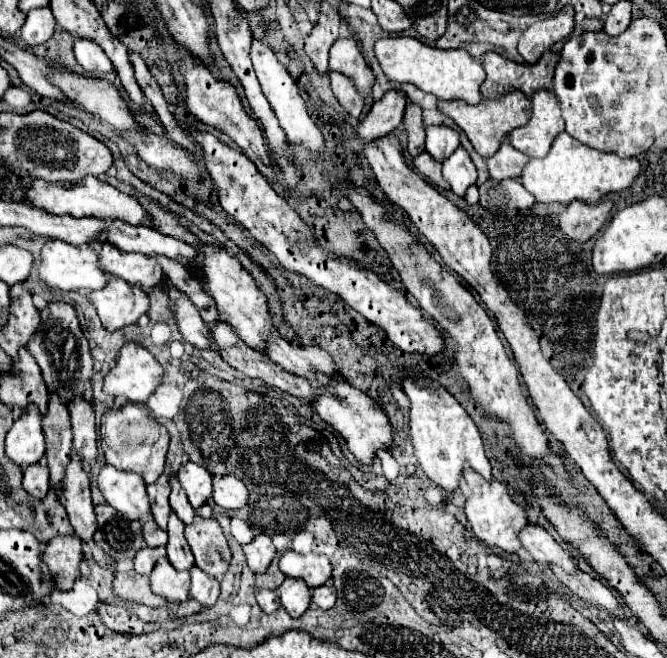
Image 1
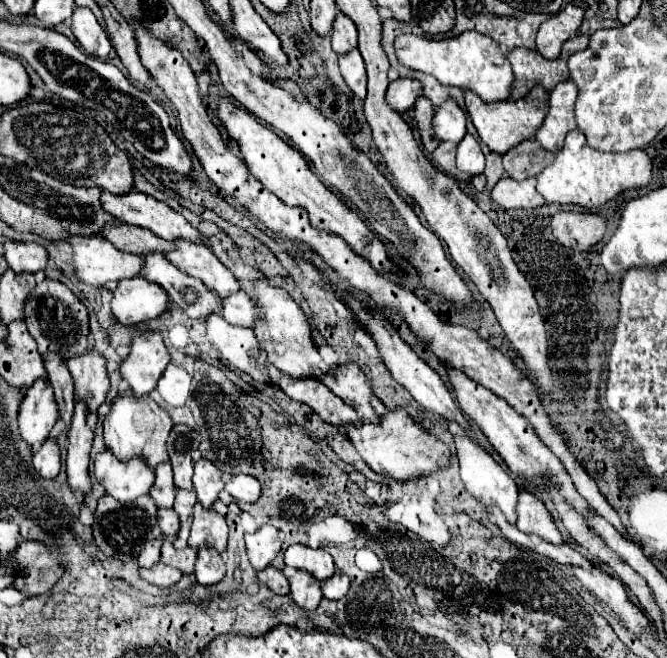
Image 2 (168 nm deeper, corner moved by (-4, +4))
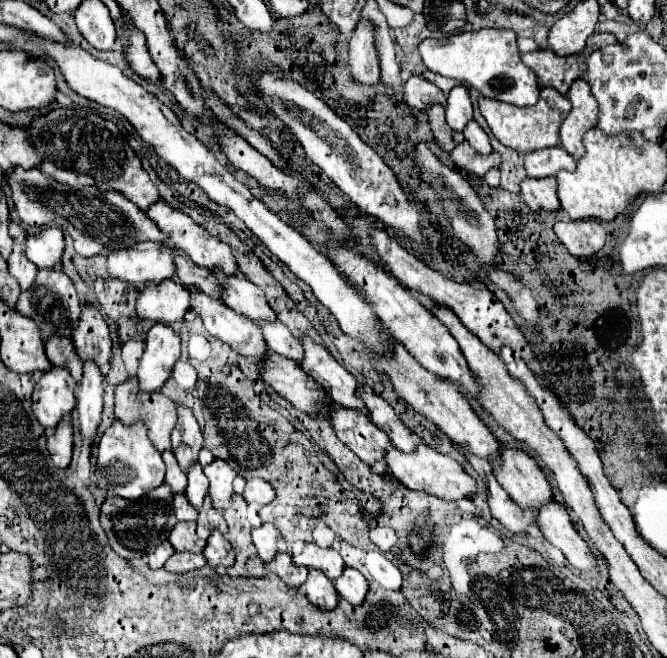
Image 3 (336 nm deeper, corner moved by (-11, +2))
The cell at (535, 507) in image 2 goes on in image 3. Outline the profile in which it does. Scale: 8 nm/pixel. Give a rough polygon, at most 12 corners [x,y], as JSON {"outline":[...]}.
{"outline":[[502,449],[494,475],[518,507],[538,511],[554,499],[530,455]]}

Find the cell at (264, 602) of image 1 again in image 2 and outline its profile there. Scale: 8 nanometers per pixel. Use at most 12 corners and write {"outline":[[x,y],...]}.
{"outline":[[277,567],[257,573],[277,595],[289,593],[289,581]]}

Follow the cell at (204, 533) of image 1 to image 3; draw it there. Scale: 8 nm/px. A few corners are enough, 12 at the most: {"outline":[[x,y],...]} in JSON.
{"outline":[[210,499],[198,515],[198,537],[208,539],[214,529],[228,533],[222,513]]}

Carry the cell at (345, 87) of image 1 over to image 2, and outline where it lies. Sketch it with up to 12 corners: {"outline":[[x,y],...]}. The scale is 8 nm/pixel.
{"outline":[[359,49],[339,55],[349,89],[363,99],[367,73]]}

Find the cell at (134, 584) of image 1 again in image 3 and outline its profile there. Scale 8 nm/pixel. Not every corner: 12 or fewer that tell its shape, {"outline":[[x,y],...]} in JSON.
{"outline":[[174,553],[164,565],[174,575],[204,567],[204,555]]}

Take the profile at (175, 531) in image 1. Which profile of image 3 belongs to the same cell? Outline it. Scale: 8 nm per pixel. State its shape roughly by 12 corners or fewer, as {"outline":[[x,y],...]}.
{"outline":[[200,463],[188,471],[186,497],[200,511],[208,479]]}

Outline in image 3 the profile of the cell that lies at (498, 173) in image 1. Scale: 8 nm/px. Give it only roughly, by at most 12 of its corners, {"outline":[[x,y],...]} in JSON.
{"outline":[[562,147],[538,149],[524,157],[534,179],[574,171],[576,161]]}

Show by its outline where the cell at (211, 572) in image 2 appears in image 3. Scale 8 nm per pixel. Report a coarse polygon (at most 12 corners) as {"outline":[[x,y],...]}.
{"outline":[[220,531],[208,537],[204,557],[212,571],[234,565],[232,545]]}

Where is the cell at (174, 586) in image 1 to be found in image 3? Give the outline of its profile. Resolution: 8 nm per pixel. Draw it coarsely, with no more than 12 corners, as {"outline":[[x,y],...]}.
{"outline":[[196,521],[176,523],[170,533],[174,551],[202,553],[204,539],[196,535]]}

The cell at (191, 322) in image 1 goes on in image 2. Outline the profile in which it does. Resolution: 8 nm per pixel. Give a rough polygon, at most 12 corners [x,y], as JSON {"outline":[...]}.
{"outline":[[207,319],[207,339],[239,371],[271,385],[253,329]]}

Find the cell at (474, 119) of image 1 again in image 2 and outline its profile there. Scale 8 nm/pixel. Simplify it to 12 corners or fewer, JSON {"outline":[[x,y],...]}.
{"outline":[[533,87],[517,101],[485,103],[465,91],[483,143],[507,153],[533,139],[549,93]]}

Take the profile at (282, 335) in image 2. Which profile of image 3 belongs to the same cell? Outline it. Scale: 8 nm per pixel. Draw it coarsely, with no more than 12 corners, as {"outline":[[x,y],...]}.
{"outline":[[310,337],[302,367],[328,395],[368,415],[356,379]]}

